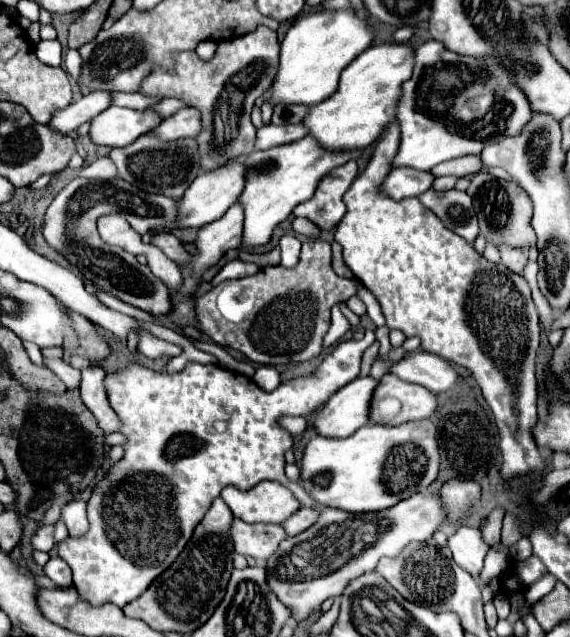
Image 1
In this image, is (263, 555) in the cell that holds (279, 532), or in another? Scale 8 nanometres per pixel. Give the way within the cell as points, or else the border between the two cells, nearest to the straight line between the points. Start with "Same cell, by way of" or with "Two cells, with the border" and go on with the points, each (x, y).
Same cell, by way of (271, 544)

